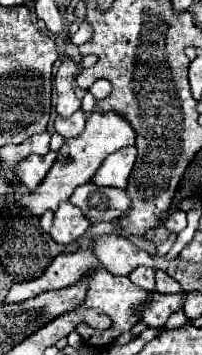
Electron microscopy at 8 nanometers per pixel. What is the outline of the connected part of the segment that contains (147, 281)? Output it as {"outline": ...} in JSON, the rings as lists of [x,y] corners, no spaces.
{"outline":[[[136,267],[128,277],[136,287],[144,291],[154,291],[154,269],[148,267]]]}

